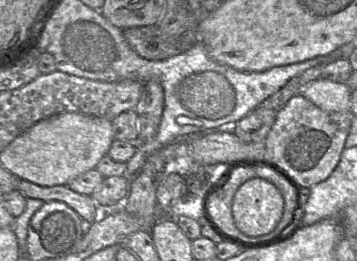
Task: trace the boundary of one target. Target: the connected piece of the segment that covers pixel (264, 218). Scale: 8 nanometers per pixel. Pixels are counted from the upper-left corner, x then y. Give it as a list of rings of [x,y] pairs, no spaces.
[[[251,178],[236,191],[232,216],[238,230],[249,237],[267,236],[282,218],[284,197],[281,188],[262,178]]]

